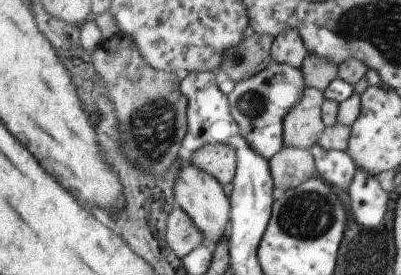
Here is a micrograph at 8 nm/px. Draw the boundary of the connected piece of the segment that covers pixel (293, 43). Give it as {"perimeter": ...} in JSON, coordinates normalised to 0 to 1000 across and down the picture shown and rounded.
{"perimeter":[[[716,105],[681,135],[673,182],[678,222],[746,247],[763,196],[741,113]]]}

